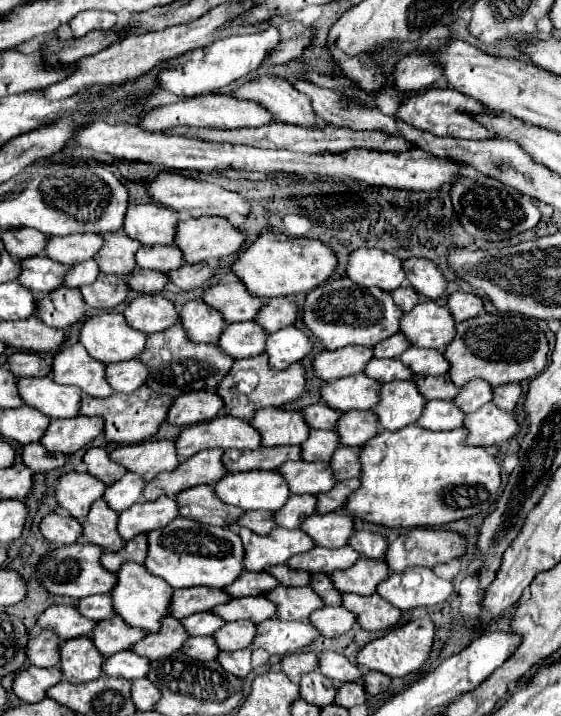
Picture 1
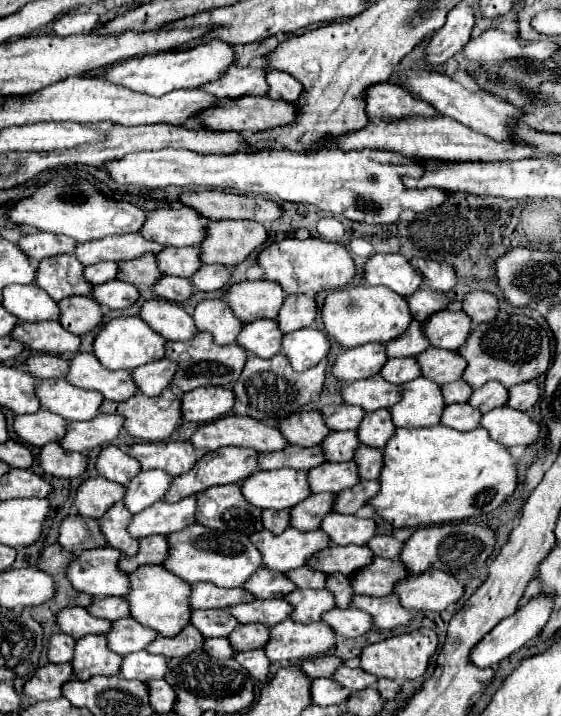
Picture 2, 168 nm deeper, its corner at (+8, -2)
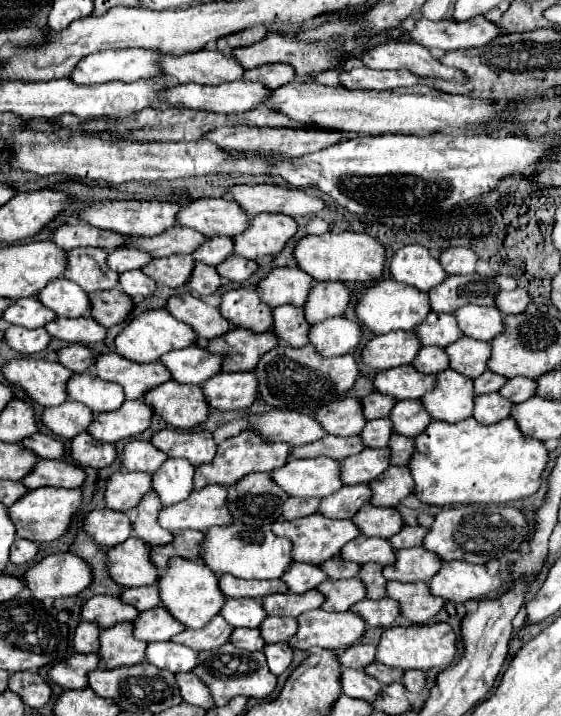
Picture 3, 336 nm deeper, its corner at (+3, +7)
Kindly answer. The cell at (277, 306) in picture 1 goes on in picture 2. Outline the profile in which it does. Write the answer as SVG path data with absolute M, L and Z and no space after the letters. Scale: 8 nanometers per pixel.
M288 295L278 311L276 323L282 333L308 327L316 317L316 301L308 295Z

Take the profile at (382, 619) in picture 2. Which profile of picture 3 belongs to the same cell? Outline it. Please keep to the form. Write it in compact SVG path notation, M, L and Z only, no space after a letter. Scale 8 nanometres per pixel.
M387 582L387 596L401 602L401 614L413 624L425 624L439 614L445 600L429 594L427 582Z

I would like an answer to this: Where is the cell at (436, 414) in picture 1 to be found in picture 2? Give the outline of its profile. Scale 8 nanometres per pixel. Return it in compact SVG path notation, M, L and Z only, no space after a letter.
M458 403L458 405L446 405L442 411L440 423L446 427L452 427L456 431L472 431L480 425L482 413L468 403Z

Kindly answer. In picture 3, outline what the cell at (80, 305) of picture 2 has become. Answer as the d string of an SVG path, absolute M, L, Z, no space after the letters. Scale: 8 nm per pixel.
M117 288L105 290L105 292L93 292L93 294L89 294L89 298L91 298L93 318L105 328L121 324L135 306L133 300Z

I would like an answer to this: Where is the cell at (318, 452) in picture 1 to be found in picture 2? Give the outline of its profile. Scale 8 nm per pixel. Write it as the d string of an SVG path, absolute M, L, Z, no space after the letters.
M332 431L332 435L320 443L320 449L324 451L324 459L342 463L352 459L352 453L358 445L360 443L356 439L356 431Z

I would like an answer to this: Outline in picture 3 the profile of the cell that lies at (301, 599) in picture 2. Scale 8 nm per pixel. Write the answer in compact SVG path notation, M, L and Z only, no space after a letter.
M349 578L349 580L327 580L321 586L317 586L319 592L327 596L327 602L323 608L327 612L343 612L353 608L357 602L365 600L365 584L359 578Z

